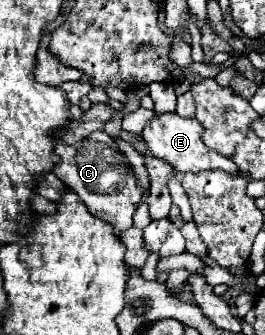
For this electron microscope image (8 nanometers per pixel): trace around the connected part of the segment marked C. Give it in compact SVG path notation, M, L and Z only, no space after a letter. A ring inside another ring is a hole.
M92 133L88 139L76 145L58 143L56 155L60 155L62 161L54 173L78 193L78 197L92 211L92 215L98 215L100 219L114 225L118 233L132 227L132 215L136 205L140 203L142 191L136 187L134 171L128 165L126 155L118 149L118 143L108 133Z

